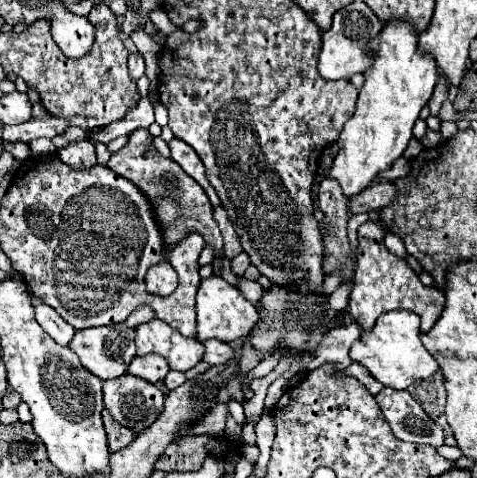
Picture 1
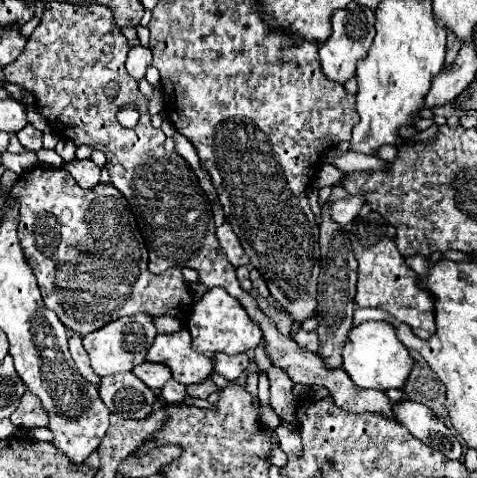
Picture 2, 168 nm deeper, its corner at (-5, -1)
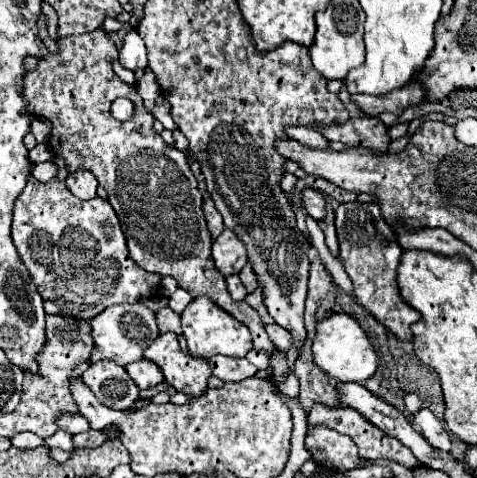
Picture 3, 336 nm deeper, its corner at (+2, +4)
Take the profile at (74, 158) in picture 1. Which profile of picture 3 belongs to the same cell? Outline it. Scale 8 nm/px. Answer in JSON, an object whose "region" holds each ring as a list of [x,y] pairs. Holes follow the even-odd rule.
{"region":[[[79,170],[77,174],[69,174],[65,186],[73,196],[81,200],[91,200],[97,196],[97,180],[89,174],[89,170]]]}

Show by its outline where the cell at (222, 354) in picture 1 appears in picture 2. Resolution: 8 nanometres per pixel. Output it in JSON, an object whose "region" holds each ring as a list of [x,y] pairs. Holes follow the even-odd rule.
{"region":[[[216,353],[216,365],[214,371],[226,379],[238,379],[242,371],[248,367],[248,357],[246,353],[236,353],[236,355],[226,355],[226,353]]]}

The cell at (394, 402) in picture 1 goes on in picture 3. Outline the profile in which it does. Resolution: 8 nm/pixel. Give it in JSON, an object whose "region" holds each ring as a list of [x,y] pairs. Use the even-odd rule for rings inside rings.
{"region":[[[421,408],[415,416],[413,416],[417,428],[421,430],[421,434],[425,436],[425,440],[431,444],[431,446],[437,446],[439,450],[447,450],[447,446],[443,446],[443,426],[441,422],[435,418],[435,414],[427,408]]]}

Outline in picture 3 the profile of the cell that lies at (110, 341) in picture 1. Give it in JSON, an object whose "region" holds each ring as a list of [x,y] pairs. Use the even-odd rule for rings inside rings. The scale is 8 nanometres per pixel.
{"region":[[[117,304],[109,306],[109,310],[97,314],[97,318],[91,320],[93,324],[93,340],[95,348],[89,358],[89,362],[95,360],[115,360],[121,366],[127,366],[131,362],[137,362],[143,358],[143,350],[159,336],[159,328],[155,322],[155,314],[147,308],[137,304]]]}

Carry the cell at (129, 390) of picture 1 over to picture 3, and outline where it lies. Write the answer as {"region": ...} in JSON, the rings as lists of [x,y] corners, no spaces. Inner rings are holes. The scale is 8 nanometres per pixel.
{"region":[[[113,360],[93,362],[83,374],[81,380],[89,390],[109,408],[125,410],[135,404],[139,398],[139,388],[129,378],[127,370]]]}

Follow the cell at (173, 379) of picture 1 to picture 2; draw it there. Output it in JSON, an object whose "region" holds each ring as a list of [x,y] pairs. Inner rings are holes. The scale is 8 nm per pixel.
{"region":[[[170,379],[164,387],[162,387],[162,397],[166,403],[182,403],[186,399],[186,387],[174,379]]]}

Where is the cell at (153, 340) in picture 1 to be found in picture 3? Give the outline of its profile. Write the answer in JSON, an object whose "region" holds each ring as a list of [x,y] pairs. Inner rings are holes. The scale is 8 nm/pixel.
{"region":[[[159,334],[143,356],[161,368],[165,382],[177,392],[193,398],[207,392],[207,382],[211,378],[209,362],[181,352],[175,334]]]}

